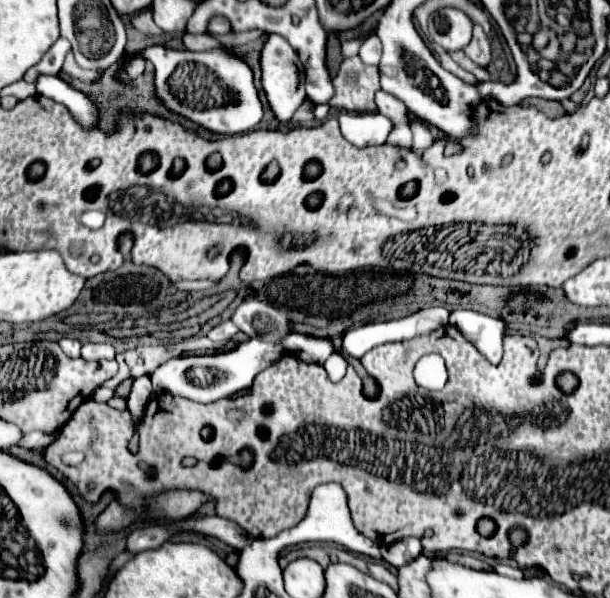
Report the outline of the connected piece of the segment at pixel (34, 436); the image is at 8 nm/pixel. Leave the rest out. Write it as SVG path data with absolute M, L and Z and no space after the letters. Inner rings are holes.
M33 431L23 434L21 440L18 443L19 447L25 449L42 448L46 449L50 446L56 439L58 439L60 432L56 431L51 435L46 435L39 431Z

